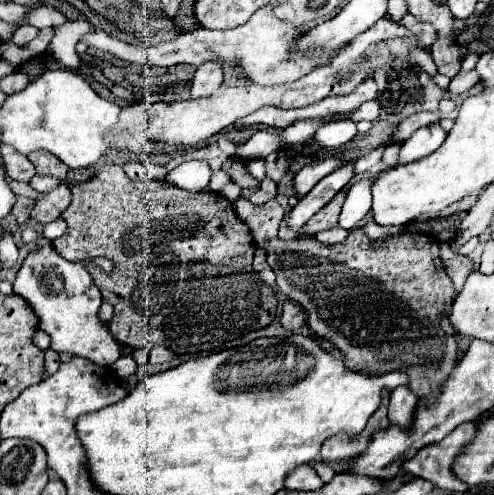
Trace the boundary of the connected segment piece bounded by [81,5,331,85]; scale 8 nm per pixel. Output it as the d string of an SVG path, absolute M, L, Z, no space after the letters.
M265 5L255 11L255 15L245 23L245 27L235 27L231 31L213 31L199 27L189 33L181 33L175 41L167 43L157 43L157 45L146 46L144 44L133 45L113 39L105 31L91 31L81 37L81 43L107 51L123 61L129 63L139 63L139 65L159 65L159 67L171 67L177 63L189 63L189 65L201 65L205 61L213 61L213 57L219 63L225 61L237 61L243 65L245 77L251 83L257 85L275 85L275 83L287 83L293 79L299 79L301 75L309 73L315 63L327 63L331 57L321 57L321 59L305 59L303 55L287 55L289 43L292 43L297 37L303 35L307 28L303 25L285 23L277 21L273 13L273 5Z

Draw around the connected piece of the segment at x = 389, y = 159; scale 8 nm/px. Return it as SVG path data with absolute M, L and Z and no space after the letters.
M391 143L391 145L385 147L381 161L383 161L387 167L393 167L393 165L397 165L397 155L399 155L399 143Z

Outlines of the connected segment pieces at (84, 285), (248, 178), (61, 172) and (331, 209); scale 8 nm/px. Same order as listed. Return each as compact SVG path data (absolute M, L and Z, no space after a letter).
M45 245L25 257L13 289L35 311L39 329L51 337L53 351L85 357L97 365L113 365L119 359L121 345L109 335L107 327L101 325L97 317L101 293L93 285L93 275L87 271L85 263L69 263L55 251L53 245Z
M229 159L227 163L223 163L223 171L229 173L229 177L241 187L241 189L247 189L247 187L257 187L259 181L249 173L249 169L241 163L241 161L235 161L235 159Z
M33 151L29 155L29 161L35 165L37 173L53 175L53 177L59 177L61 181L65 181L65 175L69 171L69 167L65 163L61 163L61 159L57 159L49 151Z
M345 189L339 191L317 215L313 215L313 219L309 219L309 223L307 223L307 227L305 227L303 233L305 235L315 235L315 233L319 233L323 229L335 227L337 219L339 219L339 213L341 213L341 207L345 203L345 197L347 197Z

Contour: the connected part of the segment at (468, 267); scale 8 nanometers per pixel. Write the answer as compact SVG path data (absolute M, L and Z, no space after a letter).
M441 243L441 259L445 263L447 275L455 283L455 291L459 293L461 287L463 287L463 283L467 281L467 277L473 273L475 263L469 257L463 257L463 255L455 253L449 243Z

